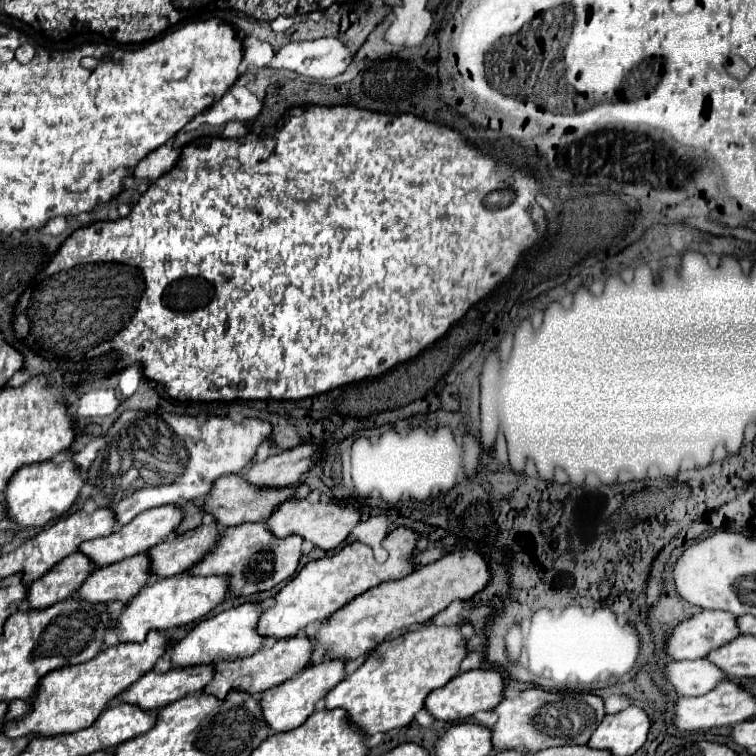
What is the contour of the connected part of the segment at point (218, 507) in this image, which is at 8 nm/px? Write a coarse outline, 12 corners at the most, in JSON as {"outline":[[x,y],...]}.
{"outline":[[239,474],[215,482],[203,510],[225,528],[263,522],[295,486],[267,490]]}

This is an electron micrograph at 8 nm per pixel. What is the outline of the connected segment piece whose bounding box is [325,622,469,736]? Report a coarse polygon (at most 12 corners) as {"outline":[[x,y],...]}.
{"outline":[[461,622],[385,640],[325,696],[367,736],[407,726],[469,654]]}

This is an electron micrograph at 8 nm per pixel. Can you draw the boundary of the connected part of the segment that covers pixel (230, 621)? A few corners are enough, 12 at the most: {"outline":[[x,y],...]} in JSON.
{"outline":[[245,602],[199,622],[171,650],[177,666],[255,654],[265,608]]}

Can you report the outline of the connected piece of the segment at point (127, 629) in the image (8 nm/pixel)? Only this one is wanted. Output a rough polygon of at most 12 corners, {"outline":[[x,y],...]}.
{"outline":[[227,576],[147,584],[119,618],[121,642],[201,620],[231,592]]}

